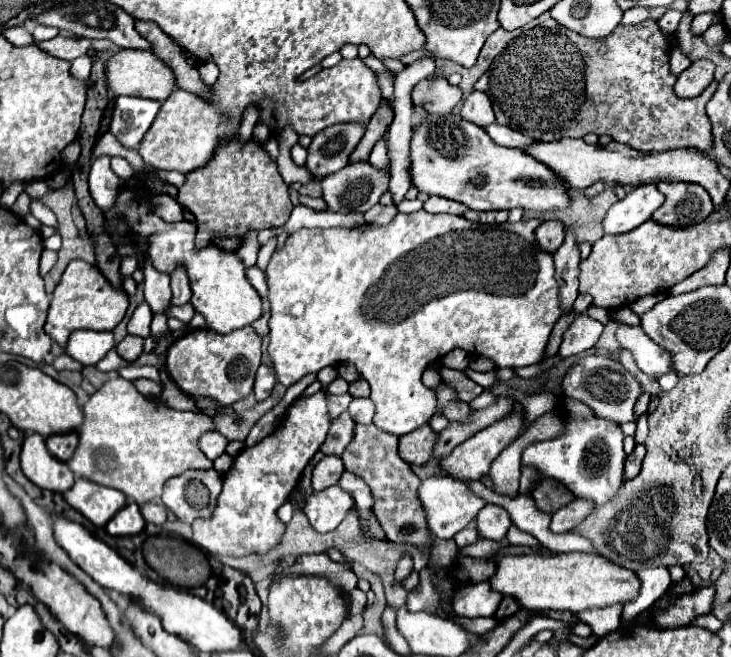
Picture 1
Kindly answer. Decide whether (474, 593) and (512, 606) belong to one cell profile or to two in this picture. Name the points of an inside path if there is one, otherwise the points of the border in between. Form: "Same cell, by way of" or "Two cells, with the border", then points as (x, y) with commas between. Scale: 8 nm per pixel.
Two cells, with the border (494, 617), (494, 613), (497, 611), (498, 605), (501, 603), (501, 600), (504, 597)

